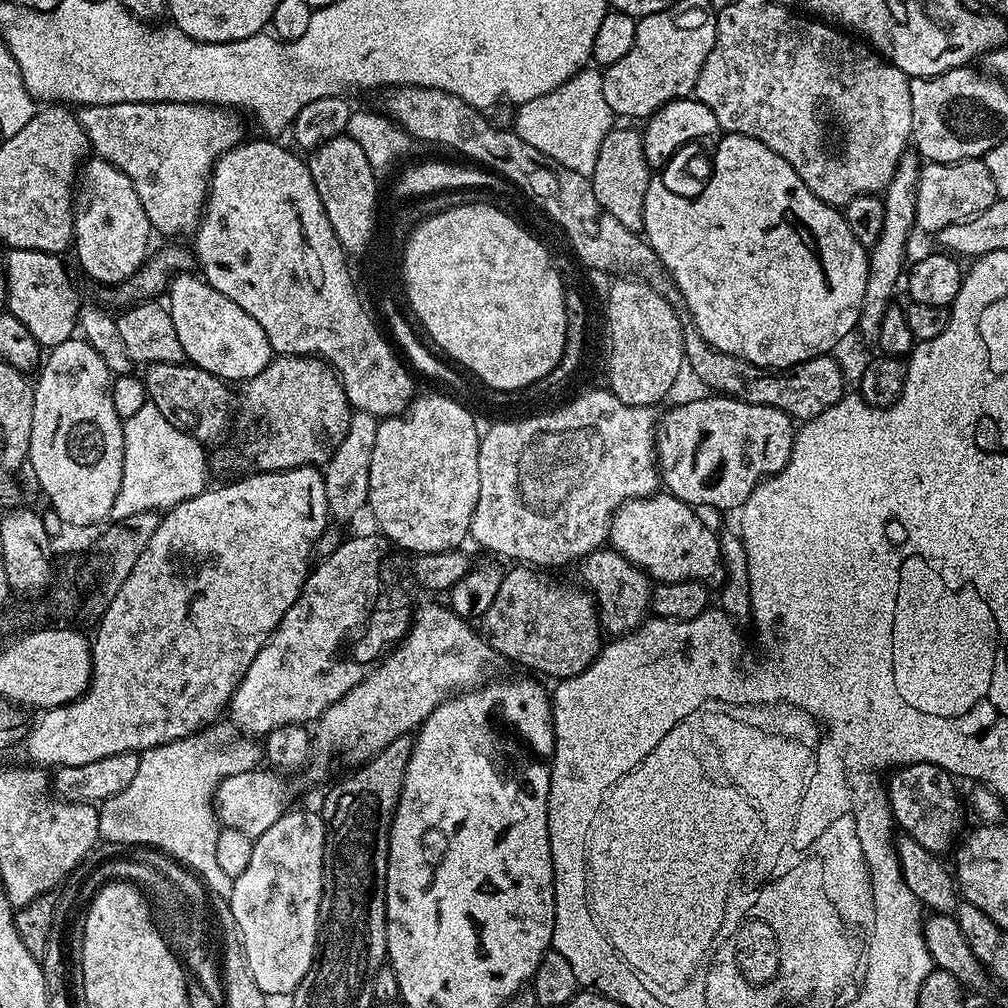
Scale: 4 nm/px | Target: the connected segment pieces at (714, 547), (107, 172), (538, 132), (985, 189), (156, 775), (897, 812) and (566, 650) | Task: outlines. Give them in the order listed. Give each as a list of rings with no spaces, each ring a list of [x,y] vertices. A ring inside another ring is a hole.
[[[660,490],[651,496],[639,496],[637,500],[628,500],[619,508],[619,510],[612,516],[612,525],[608,531],[607,543],[613,548],[618,554],[622,554],[625,558],[630,561],[634,566],[638,566],[643,570],[648,577],[653,581],[669,584],[670,582],[682,582],[683,580],[698,580],[701,582],[709,582],[708,580],[716,579],[716,582],[723,581],[724,579],[724,563],[720,557],[720,537],[714,531],[711,532],[706,525],[700,521],[701,513],[697,509],[693,508],[692,505],[682,502],[678,497],[669,494],[667,491]]]
[[[89,159],[78,176],[78,191],[74,196],[74,253],[90,279],[107,286],[118,285],[130,279],[148,259],[148,239],[154,236],[152,223],[150,218],[146,218],[146,210],[142,210],[142,201],[138,198],[138,190],[134,190],[134,182],[130,182],[130,178],[126,178],[126,174],[122,174],[122,170],[115,168],[110,161]]]
[[[596,68],[590,69],[580,69],[550,94],[520,104],[512,124],[513,131],[524,142],[554,158],[562,166],[589,178],[593,174],[602,139],[614,126],[614,113],[602,95],[603,73]]]
[[[983,159],[963,160],[957,164],[925,163],[920,169],[916,191],[916,228],[935,234],[946,226],[982,214],[997,198],[994,178],[990,178],[990,170]]]
[[[221,722],[213,723],[211,726],[205,727],[203,730],[193,735],[182,737],[181,740],[175,740],[169,744],[159,744],[153,748],[143,749],[143,751],[140,752],[138,774],[134,774],[134,778],[130,781],[130,786],[126,786],[126,790],[122,790],[118,795],[111,796],[110,799],[103,801],[103,803],[99,805],[98,811],[100,813],[101,841],[106,842],[106,840],[109,840],[112,844],[140,844],[139,846],[147,846],[149,849],[157,849],[161,852],[168,853],[173,859],[180,861],[185,867],[193,870],[196,875],[199,876],[201,883],[211,895],[220,895],[228,898],[231,897],[232,894],[233,879],[221,869],[221,864],[217,861],[217,851],[215,849],[215,843],[222,829],[216,819],[216,810],[214,807],[216,788],[228,776],[250,772],[253,768],[257,767],[262,760],[262,748],[255,739],[241,734],[231,723],[220,723]]]
[[[925,762],[903,765],[889,776],[892,777],[889,780],[887,777],[886,780],[887,803],[892,807],[895,827],[903,835],[914,838],[918,846],[926,846],[926,850],[944,854],[949,847],[949,851],[957,839],[956,831],[964,820],[964,812],[966,814],[962,796],[956,793],[957,781],[952,773],[947,772],[945,768]],[[960,800],[962,805],[960,805]]]
[[[512,566],[504,572],[502,582],[498,586],[498,595],[490,610],[482,618],[482,635],[495,652],[500,653],[505,661],[513,660],[524,668],[533,668],[541,677],[556,676],[563,678],[573,676],[600,653],[602,647],[602,629],[596,610],[596,602],[583,587],[571,588],[568,584],[555,584],[552,580],[543,580],[537,569],[532,566]]]

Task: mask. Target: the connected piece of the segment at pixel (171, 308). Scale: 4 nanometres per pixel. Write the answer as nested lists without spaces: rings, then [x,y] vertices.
[[[192,275],[173,276],[166,289],[166,307],[174,322],[178,342],[182,342],[187,363],[197,364],[225,382],[246,382],[262,374],[274,358],[266,330],[262,330],[262,326],[258,326],[258,322],[254,322],[238,302],[230,302],[226,294],[218,294],[207,280]]]

